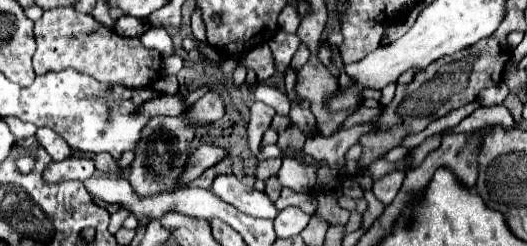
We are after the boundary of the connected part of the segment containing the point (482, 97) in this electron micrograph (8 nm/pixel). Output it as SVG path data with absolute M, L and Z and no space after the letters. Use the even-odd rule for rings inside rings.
M499 84L499 86L491 86L487 90L483 90L483 94L479 94L477 102L481 106L495 106L495 104L503 104L503 100L507 98L509 94L509 88L505 84Z

